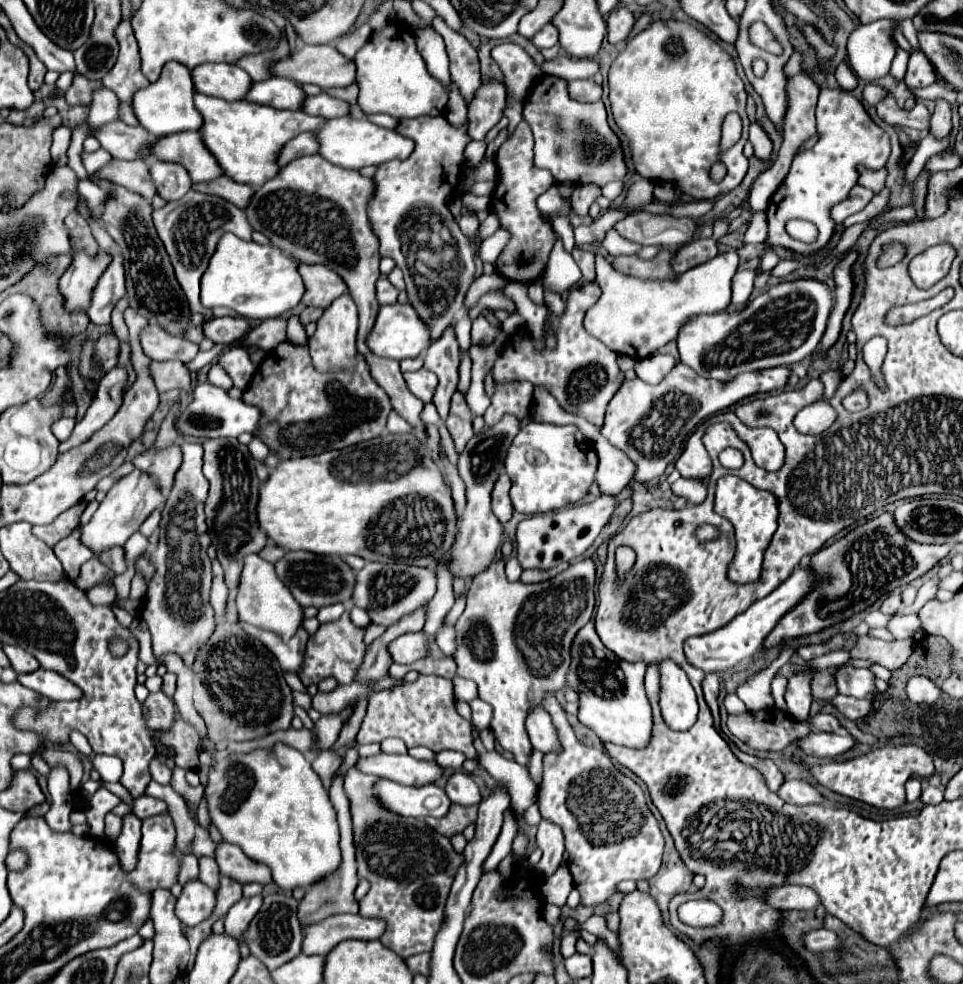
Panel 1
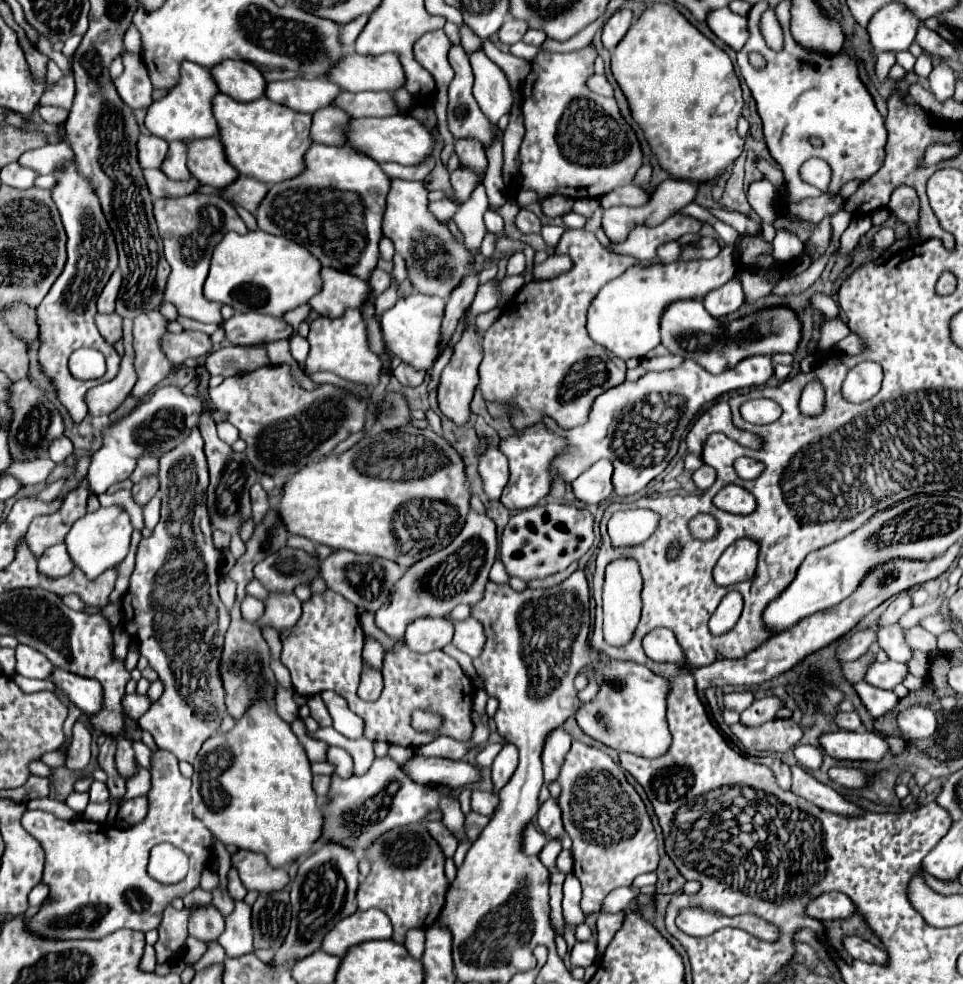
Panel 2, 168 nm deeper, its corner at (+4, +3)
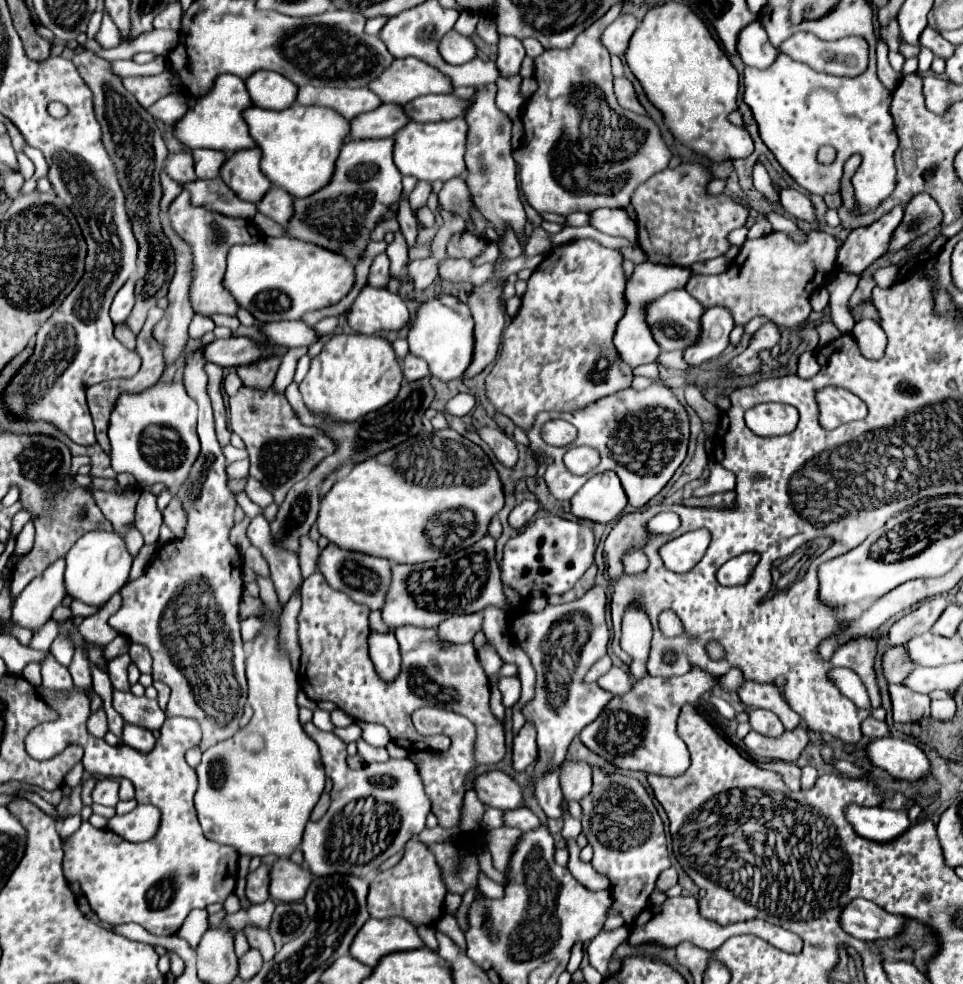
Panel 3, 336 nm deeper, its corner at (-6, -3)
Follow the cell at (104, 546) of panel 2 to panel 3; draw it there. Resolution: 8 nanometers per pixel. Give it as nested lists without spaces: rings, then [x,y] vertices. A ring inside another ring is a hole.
[[[94,530],[86,532],[66,554],[66,590],[80,602],[102,604],[116,594],[128,580],[134,556],[126,548],[126,540],[116,530]]]

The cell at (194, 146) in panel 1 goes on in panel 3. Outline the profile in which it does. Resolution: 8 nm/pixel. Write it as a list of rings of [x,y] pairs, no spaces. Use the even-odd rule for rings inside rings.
[[[248,148],[238,150],[226,158],[226,162],[220,168],[220,178],[236,196],[240,196],[246,202],[258,202],[260,196],[264,196],[264,190],[268,190],[272,184],[264,180],[264,174],[260,172],[260,150]]]

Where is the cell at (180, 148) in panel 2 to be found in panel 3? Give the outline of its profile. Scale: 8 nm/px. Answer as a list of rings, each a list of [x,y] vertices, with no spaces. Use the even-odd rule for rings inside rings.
[[[192,150],[192,158],[194,158],[194,172],[198,176],[198,180],[208,180],[208,178],[216,178],[220,164],[224,164],[224,156],[222,152],[216,150]]]

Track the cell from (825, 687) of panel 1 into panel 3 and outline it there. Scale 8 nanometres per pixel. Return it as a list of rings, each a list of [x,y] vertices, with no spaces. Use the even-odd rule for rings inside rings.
[[[904,646],[888,648],[882,656],[882,672],[888,684],[900,684],[912,668],[914,666],[908,664],[908,660],[904,660]]]

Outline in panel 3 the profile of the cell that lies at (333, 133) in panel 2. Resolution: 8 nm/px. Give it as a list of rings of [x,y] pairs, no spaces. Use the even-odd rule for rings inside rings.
[[[380,104],[376,110],[358,114],[350,120],[350,132],[346,136],[346,144],[354,140],[374,140],[374,138],[390,138],[396,130],[400,130],[410,120],[404,116],[402,108],[396,104]]]

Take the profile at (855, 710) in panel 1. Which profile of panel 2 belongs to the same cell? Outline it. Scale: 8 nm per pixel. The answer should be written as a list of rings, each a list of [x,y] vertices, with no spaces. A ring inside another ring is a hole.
[[[858,682],[854,684],[856,692],[860,694],[864,706],[868,708],[868,712],[878,718],[882,714],[886,714],[888,710],[892,710],[896,704],[898,704],[898,696],[892,692],[892,690],[882,690],[882,688],[876,688],[876,686],[870,686],[868,682]]]

